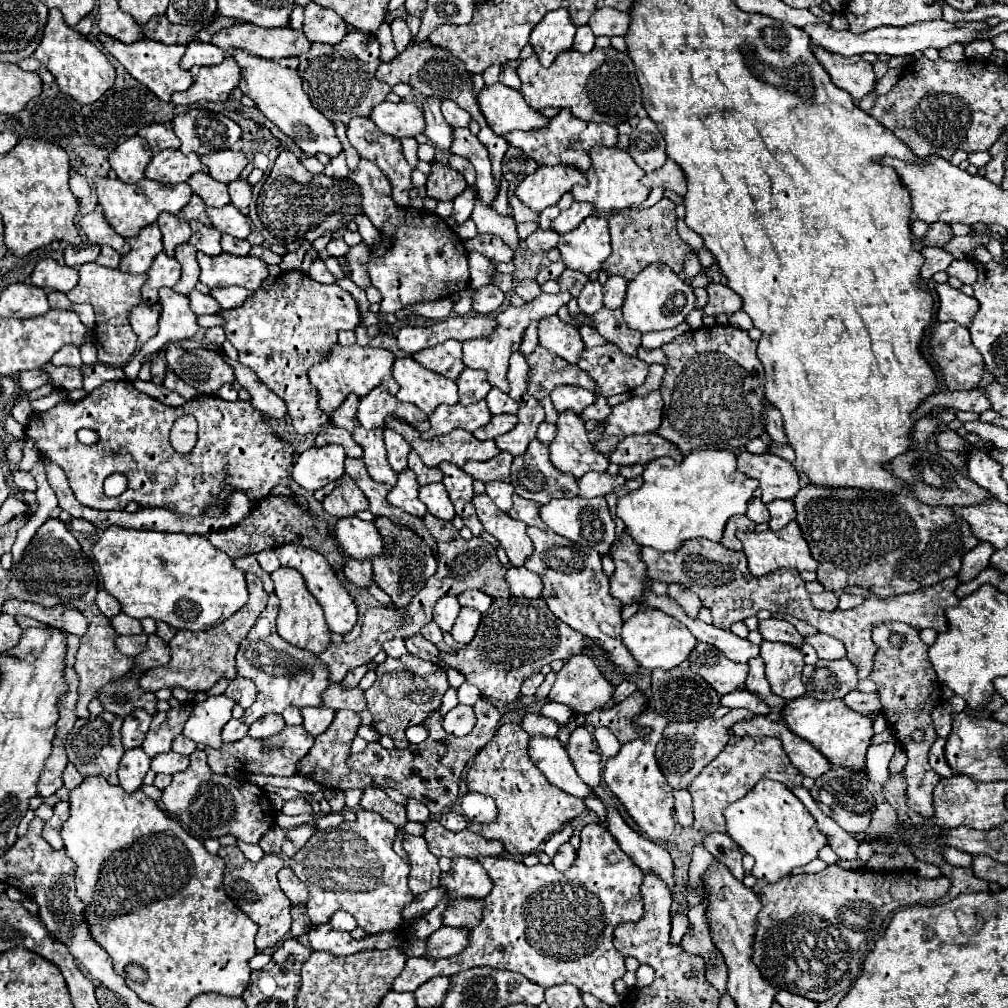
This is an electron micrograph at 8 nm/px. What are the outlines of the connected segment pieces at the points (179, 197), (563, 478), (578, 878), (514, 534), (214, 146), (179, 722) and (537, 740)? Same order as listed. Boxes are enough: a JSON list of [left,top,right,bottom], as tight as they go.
[[95,177,191,237],[511,439,577,505],[393,823,644,1007],[473,493,533,567],[173,109,241,153],[143,705,189,757],[529,737,593,799]]

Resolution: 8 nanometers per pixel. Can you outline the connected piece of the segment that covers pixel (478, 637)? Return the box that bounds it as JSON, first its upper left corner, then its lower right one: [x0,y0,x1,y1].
[439,599,593,701]

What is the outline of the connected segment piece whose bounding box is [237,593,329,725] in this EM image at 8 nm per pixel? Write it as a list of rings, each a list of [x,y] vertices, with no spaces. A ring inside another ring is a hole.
[[[271,593],[267,603],[267,615],[259,615],[255,627],[249,631],[247,639],[241,641],[241,647],[237,651],[239,677],[253,679],[257,685],[257,701],[243,715],[243,721],[247,725],[255,723],[267,713],[281,713],[289,705],[297,709],[321,705],[321,693],[329,685],[327,679],[329,671],[325,669],[325,665],[321,665],[317,655],[303,649],[295,649],[293,645],[289,645],[279,637],[275,629],[277,611],[279,611],[279,599],[275,593]]]

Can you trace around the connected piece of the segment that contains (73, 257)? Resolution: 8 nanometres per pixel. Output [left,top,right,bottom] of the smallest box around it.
[65,245,99,267]

